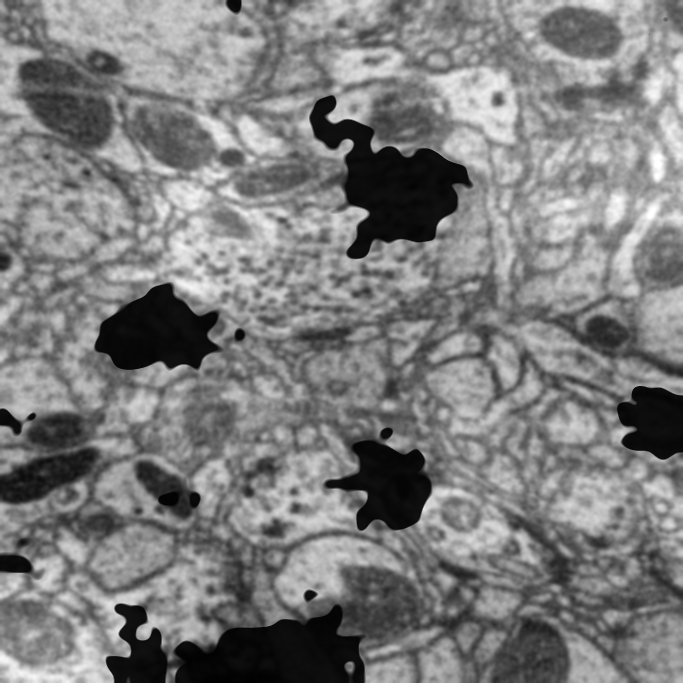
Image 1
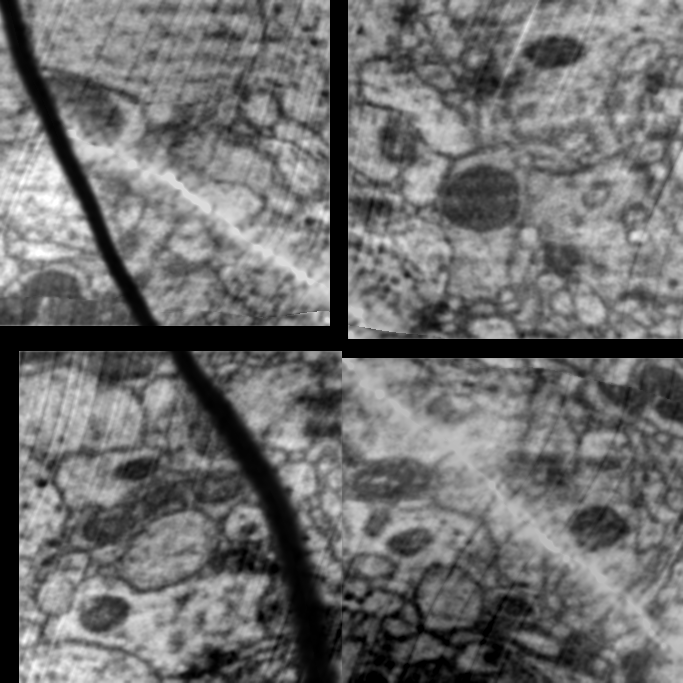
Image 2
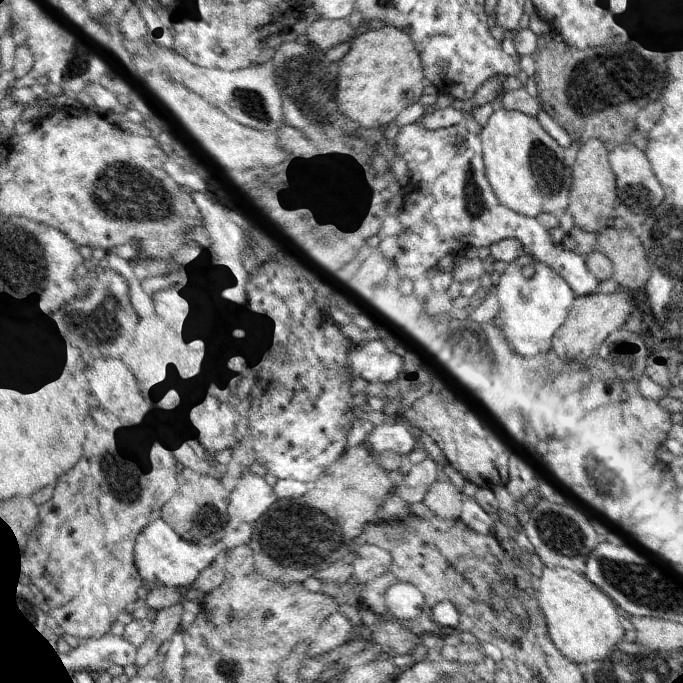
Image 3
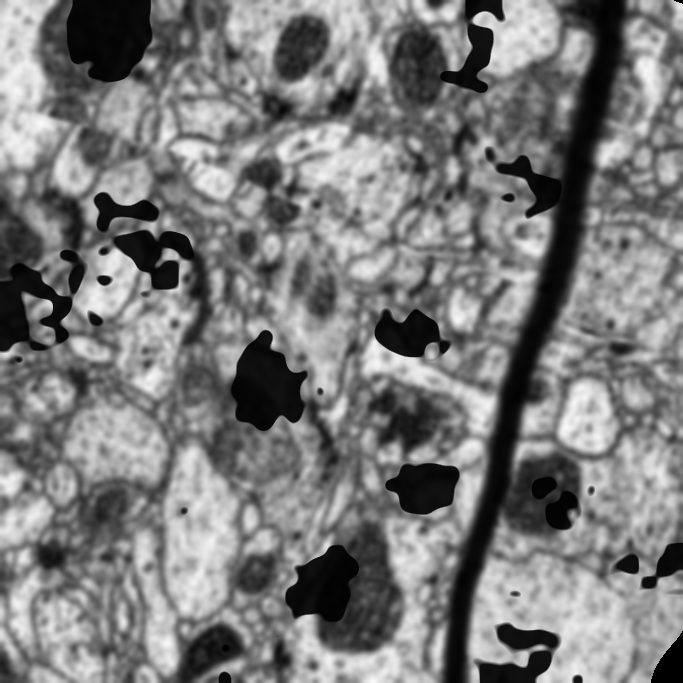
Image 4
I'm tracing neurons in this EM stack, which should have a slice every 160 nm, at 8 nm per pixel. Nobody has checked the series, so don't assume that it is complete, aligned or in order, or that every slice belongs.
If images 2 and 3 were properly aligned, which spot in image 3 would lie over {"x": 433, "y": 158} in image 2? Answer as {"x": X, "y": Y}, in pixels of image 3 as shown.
{"x": 239, "y": 538}

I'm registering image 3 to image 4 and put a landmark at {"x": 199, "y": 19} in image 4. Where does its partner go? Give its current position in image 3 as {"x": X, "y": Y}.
{"x": 661, "y": 377}

